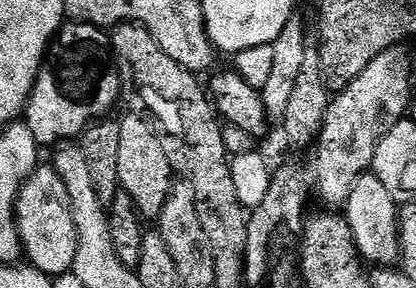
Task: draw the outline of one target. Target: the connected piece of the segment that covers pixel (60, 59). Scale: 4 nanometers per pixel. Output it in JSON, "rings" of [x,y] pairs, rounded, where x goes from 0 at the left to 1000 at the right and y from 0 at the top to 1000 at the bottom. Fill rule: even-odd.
{"rings":[[[166,69],[137,108],[55,399],[60,441],[84,472],[91,510],[135,510],[183,483],[209,441],[250,413],[260,399],[252,392],[279,361],[291,299],[296,313],[296,271],[281,250],[264,146],[264,122],[216,76]]]}

